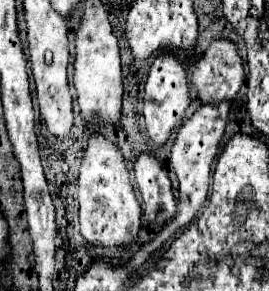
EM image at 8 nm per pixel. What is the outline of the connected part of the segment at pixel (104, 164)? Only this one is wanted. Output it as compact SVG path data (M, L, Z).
M91 133L79 169L79 223L81 235L91 245L129 247L141 227L141 205L133 191L121 149L103 133Z

